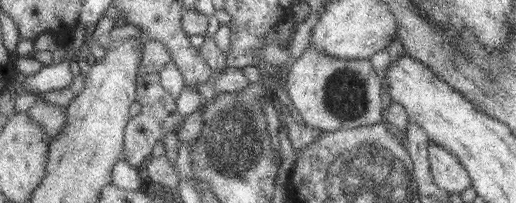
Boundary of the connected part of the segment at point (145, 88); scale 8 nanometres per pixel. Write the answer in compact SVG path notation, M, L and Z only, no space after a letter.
M141 73L137 78L136 101L142 105L142 110L136 116L133 116L124 135L123 159L133 167L139 167L143 161L148 161L151 157L153 147L157 141L164 142L167 133L171 131L179 132L183 127L186 118L181 116L177 110L176 99L162 86L160 75L158 73Z

